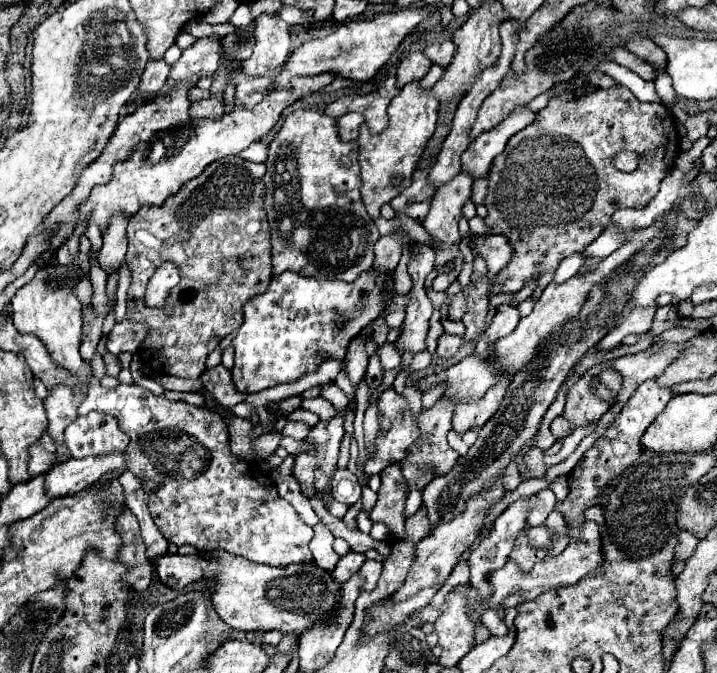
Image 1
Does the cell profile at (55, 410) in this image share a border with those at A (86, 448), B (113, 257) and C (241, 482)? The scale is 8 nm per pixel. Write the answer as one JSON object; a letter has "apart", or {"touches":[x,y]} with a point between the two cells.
{"A":{"touches":[66,428]},"B":"apart","C":{"touches":[82,402]}}

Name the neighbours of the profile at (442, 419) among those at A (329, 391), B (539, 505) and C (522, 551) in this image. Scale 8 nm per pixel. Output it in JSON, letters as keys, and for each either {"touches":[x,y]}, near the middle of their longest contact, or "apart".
{"A":"apart","B":"apart","C":"apart"}

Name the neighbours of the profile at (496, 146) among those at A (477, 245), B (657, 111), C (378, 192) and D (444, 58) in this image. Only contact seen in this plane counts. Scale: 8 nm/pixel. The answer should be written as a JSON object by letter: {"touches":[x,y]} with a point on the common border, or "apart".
{"A":"apart","B":{"touches":[508,140]},"C":"apart","D":"apart"}

